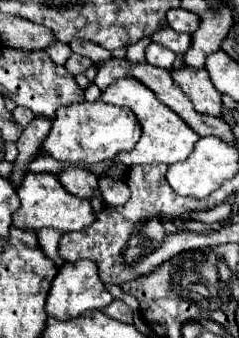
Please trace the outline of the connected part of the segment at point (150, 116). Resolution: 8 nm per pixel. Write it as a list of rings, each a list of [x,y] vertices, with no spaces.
[[[119,78],[115,80],[107,90],[101,92],[101,100],[107,104],[119,104],[119,106],[127,106],[133,110],[133,114],[137,116],[139,124],[141,124],[141,138],[135,144],[133,150],[119,154],[119,162],[125,166],[135,166],[135,164],[175,164],[185,160],[195,142],[199,140],[199,136],[169,108],[163,106],[155,94],[151,90],[147,90],[147,86],[143,86],[139,80],[135,78]]]

